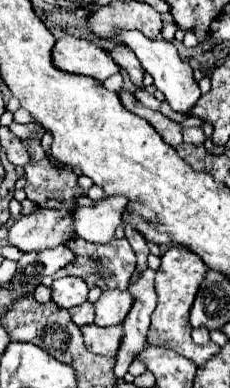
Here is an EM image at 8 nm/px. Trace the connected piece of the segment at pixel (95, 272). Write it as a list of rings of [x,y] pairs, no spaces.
[[[74,238],[68,242],[68,246],[74,250],[76,260],[70,262],[66,268],[62,268],[54,278],[60,276],[80,276],[86,280],[86,284],[114,284],[118,290],[126,290],[130,284],[130,276],[136,268],[136,256],[132,246],[126,242],[126,238],[122,240],[112,240],[108,244],[92,244],[86,242],[82,238]]]

